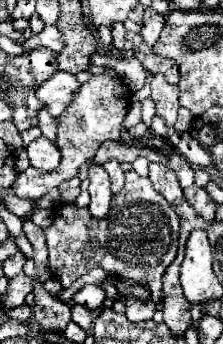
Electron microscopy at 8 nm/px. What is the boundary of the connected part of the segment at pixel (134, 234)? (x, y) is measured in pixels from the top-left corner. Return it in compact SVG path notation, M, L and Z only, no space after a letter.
M133 170L125 172L125 186L113 198L113 214L101 220L95 220L87 208L77 208L75 204L57 204L59 208L55 208L53 224L45 228L49 270L63 288L69 288L79 276L99 266L119 278L141 282L149 288L151 300L159 302L163 298L161 276L175 260L179 216L173 212L169 202L155 192L151 180L137 176Z

